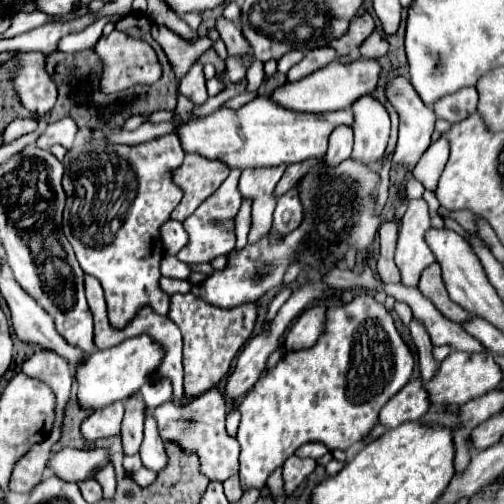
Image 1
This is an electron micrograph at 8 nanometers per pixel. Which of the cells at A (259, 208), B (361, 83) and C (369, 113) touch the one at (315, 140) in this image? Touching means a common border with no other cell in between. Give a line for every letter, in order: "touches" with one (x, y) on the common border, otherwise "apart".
A: touches (264, 167)
B: touches (305, 111)
C: touches (353, 116)

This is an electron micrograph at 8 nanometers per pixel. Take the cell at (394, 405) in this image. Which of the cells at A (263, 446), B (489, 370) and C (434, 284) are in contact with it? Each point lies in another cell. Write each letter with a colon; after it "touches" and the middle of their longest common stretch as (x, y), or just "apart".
A: touches (392, 397)
B: touches (429, 394)
C: apart

